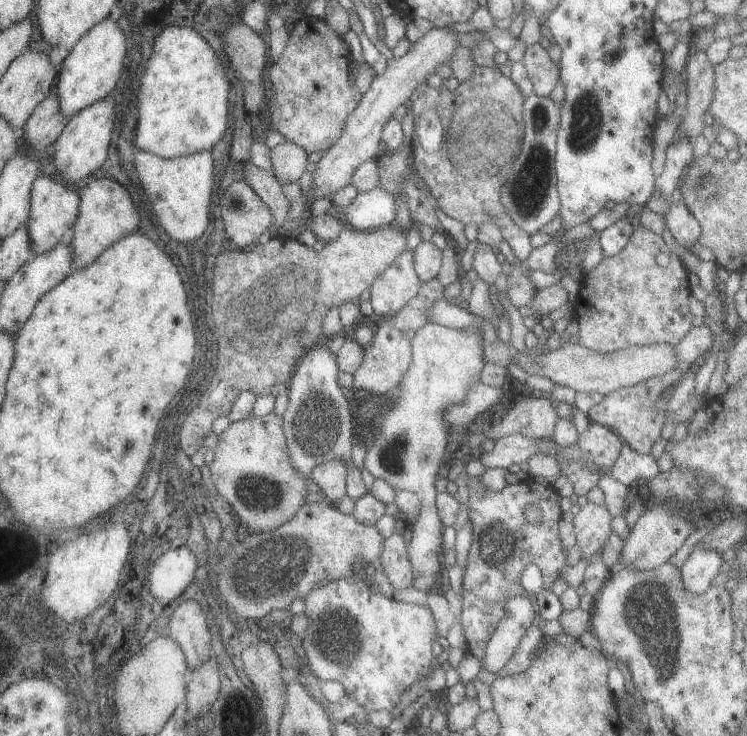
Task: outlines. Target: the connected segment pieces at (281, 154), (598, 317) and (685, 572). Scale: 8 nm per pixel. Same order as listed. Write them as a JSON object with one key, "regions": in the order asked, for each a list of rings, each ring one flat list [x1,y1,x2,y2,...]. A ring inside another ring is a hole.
{"regions":[[[281,142,268,152,271,160,271,173,281,185,296,183,308,164,307,154,301,146,291,142]],[[641,225,634,226,629,241,615,256,603,256,595,268,581,277,573,303,573,320,577,324,577,333,574,335,576,344,596,353,659,342,675,346,692,328,694,317,688,308,689,298,688,272,681,258,665,246,659,234]],[[696,544,683,562,679,573,683,587,688,592,701,594,726,574,725,569,719,552]]]}

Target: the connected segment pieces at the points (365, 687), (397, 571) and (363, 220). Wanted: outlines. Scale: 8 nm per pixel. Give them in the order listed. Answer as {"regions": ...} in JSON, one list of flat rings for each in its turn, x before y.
{"regions":[[[357,576,341,577,322,587,316,586,303,600,303,614,308,620,305,636,301,640,307,658,305,670,320,680,337,681,343,687,344,694,355,700,365,711,391,712,401,693,413,682,423,679,434,666,431,643,437,638,436,628,427,607,385,598,375,593,370,583]],[[395,532,382,542,380,565,395,592,409,587,412,579,406,545,405,537]],[[376,187,357,193,351,204,339,214,339,218,355,230,378,228,393,221,395,202,387,190]]]}

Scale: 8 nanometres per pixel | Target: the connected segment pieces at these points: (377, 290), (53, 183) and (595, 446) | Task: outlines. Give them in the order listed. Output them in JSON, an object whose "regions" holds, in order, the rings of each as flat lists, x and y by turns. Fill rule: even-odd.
{"regions":[[[405,250,381,274,370,287,369,304,377,316,392,316,417,294,421,281,414,272,413,250]],[[40,173,35,178,31,192,29,192,29,214,26,221,32,255,51,250,60,240,62,234,72,228,77,218,77,212,79,212,78,191,71,185,61,182,55,175,45,177]],[[590,423,583,432,578,433,577,440,573,444,560,447,559,470,571,483,572,493,577,497,585,496,591,487,596,486,603,476,603,474,600,475,596,472,597,469,599,471,608,469,617,458,623,445,622,440,612,430,597,423],[586,463,590,463,592,467,587,468,587,466,584,466]]]}

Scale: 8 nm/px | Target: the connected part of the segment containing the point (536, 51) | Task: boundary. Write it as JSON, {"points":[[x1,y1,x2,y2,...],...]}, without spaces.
{"points":[[545,43,526,46,521,58,526,76,531,82,533,93,545,97,550,94,558,81,558,66,549,60]]}

